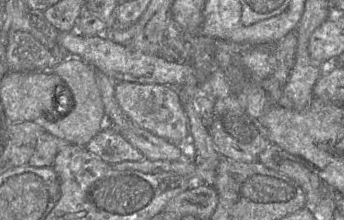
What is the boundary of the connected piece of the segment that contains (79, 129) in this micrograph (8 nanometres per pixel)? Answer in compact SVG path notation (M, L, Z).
M69 56L52 68L69 87L73 106L69 112L56 120L43 118L38 125L49 134L79 146L87 145L107 122L101 92L96 81L96 69L77 57Z

